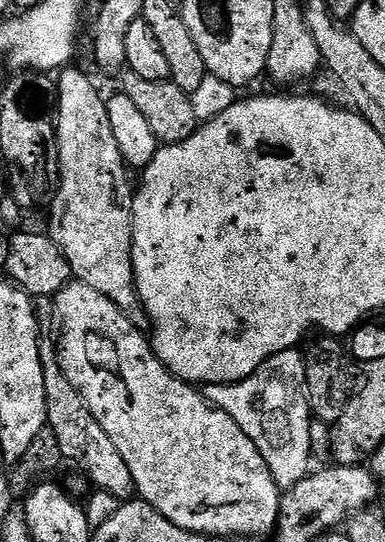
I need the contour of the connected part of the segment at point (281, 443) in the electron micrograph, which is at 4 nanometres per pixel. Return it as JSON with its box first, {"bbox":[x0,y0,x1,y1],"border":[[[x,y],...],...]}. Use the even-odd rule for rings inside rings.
{"bbox":[200,348,311,491],"border":[[[297,348],[288,351],[280,351],[262,364],[255,373],[248,375],[248,379],[237,381],[231,385],[204,385],[200,392],[211,405],[218,409],[223,409],[228,416],[237,423],[240,431],[256,443],[264,463],[269,467],[274,482],[278,484],[279,490],[285,491],[292,488],[300,479],[304,479],[306,474],[311,472],[310,465],[310,403],[304,384],[306,375],[306,362],[303,354]]]}

